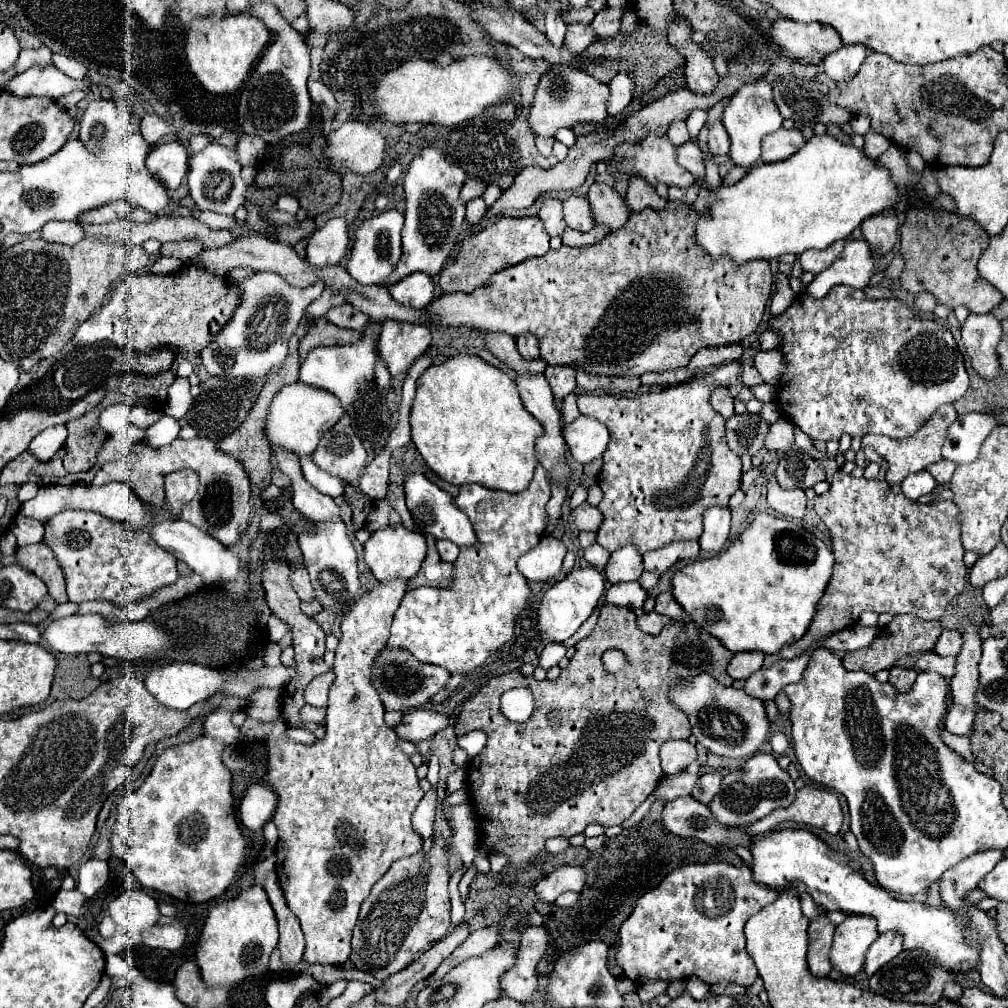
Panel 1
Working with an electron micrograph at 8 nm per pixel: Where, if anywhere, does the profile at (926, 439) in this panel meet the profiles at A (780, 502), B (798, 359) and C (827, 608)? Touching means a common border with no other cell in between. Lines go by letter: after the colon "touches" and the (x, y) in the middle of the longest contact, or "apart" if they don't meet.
A: apart
B: touches (910, 435)
C: touches (890, 483)

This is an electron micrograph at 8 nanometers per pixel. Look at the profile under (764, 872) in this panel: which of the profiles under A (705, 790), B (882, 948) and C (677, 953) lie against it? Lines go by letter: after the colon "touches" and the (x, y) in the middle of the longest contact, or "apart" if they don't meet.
A: apart
B: touches (895, 932)
C: touches (760, 883)

